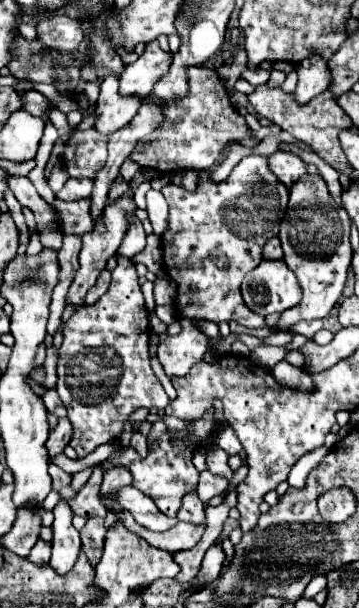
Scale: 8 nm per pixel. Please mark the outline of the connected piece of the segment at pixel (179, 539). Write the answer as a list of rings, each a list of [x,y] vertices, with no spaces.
[[[118,515],[118,519],[120,519],[130,531],[134,531],[134,533],[140,535],[140,537],[144,537],[150,545],[160,547],[160,549],[166,549],[166,551],[170,551],[170,553],[180,551],[180,549],[192,549],[192,547],[200,541],[200,537],[202,537],[202,533],[204,533],[204,529],[206,529],[206,523],[194,525],[194,523],[182,523],[182,521],[180,521],[178,525],[174,525],[174,529],[168,529],[166,533],[154,533],[154,531],[150,531],[150,529],[140,527],[140,525],[134,521],[134,517],[130,517],[130,515]]]

